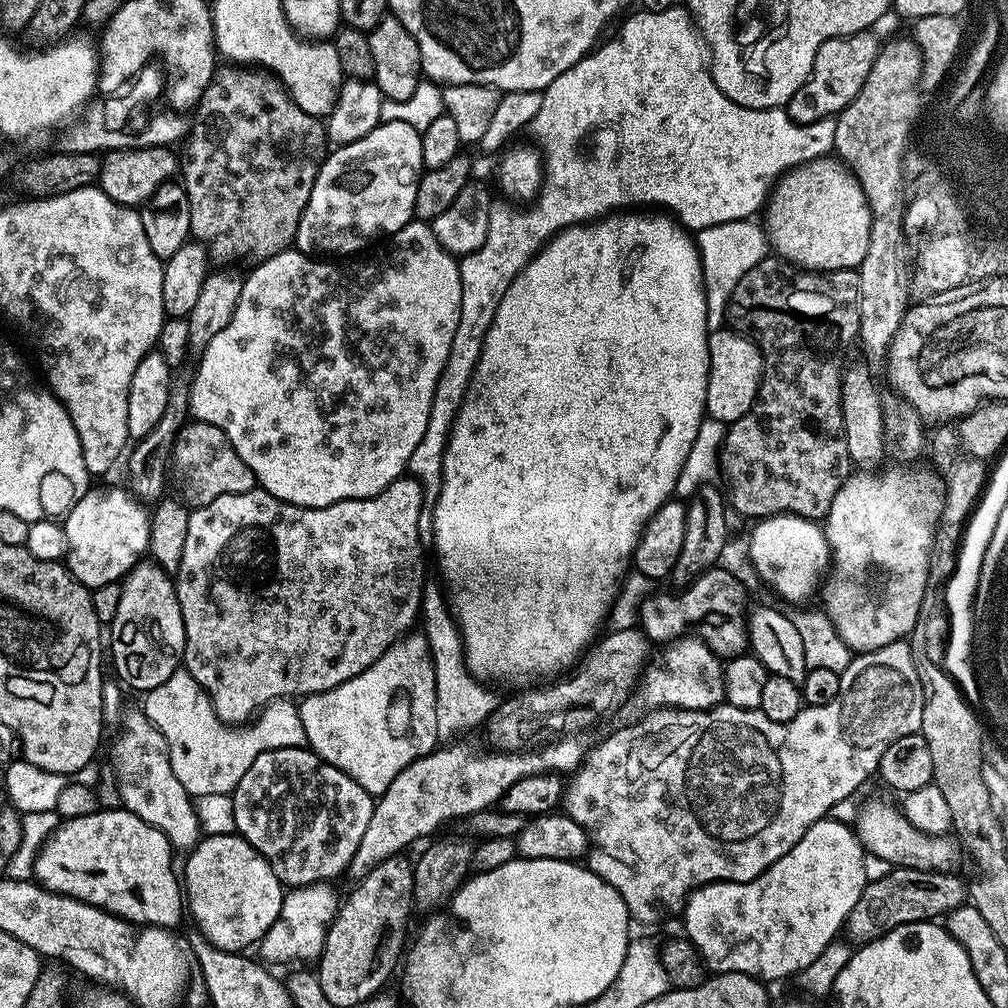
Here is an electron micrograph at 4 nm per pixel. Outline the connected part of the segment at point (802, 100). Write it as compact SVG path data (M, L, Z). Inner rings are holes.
M869 30L849 36L835 36L818 46L808 81L786 106L788 116L795 124L813 124L835 117L855 98L858 90L862 90L862 82L866 82L866 74L870 74L870 66L874 66L874 58L878 58L882 47L882 40L874 33Z

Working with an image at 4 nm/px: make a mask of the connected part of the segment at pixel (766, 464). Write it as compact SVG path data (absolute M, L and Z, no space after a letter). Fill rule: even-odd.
M843 268L837 272L813 272L805 270L800 275L800 288L798 288L798 298L792 302L796 306L793 312L774 311L772 309L760 309L748 312L746 318L754 326L755 331L750 334L750 339L760 348L760 353L764 359L764 378L760 381L760 395L756 405L751 408L742 418L738 418L733 424L727 425L724 433L724 441L720 447L719 471L724 472L724 480L728 483L726 487L726 500L731 511L740 516L752 516L751 518L763 518L766 516L778 516L781 514L791 514L793 516L804 516L807 520L823 521L831 509L834 498L840 490L841 484L848 479L853 471L854 465L848 457L848 447L844 437L844 414L842 410L842 371L840 372L840 356L836 353L836 344L828 340L832 332L828 328L820 328L816 320L825 320L828 324L840 324L844 332L855 333L860 323L858 311L858 301L860 299L860 274L859 271Z

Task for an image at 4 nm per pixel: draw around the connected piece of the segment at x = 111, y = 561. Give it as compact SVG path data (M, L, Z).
M96 486L89 487L62 523L68 542L66 567L89 590L123 581L147 553L152 530L149 509L131 491Z

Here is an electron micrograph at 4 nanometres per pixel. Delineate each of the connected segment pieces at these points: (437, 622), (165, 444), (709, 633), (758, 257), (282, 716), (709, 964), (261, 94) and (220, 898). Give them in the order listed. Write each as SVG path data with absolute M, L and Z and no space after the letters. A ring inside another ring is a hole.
M432 582L425 583L422 601L422 631L428 637L428 645L434 662L436 709L438 710L436 739L440 742L452 742L464 733L462 731L466 728L474 728L478 724L483 725L496 709L498 696L488 689L491 687L487 683L481 682L468 669L468 662L464 658L464 637L460 634L460 626L456 622L455 615L450 611L449 601L442 588L441 592L438 585Z
M189 358L172 369L170 402L166 402L166 414L162 414L162 418L158 421L158 426L154 426L154 430L150 430L150 434L146 434L146 438L135 441L134 447L127 453L128 476L132 479L130 488L141 501L149 502L148 500L152 500L151 502L156 502L165 495L164 483L169 483L170 480L172 447L176 441L176 436L190 416L188 403L192 393L192 383L196 377L196 366L197 361Z
M724 566L712 568L709 572L703 572L698 579L691 584L681 587L680 593L675 596L672 592L656 592L648 596L640 604L640 621L638 627L649 641L667 645L673 640L679 640L685 636L695 636L696 639L708 644L713 652L721 658L731 658L741 655L746 648L746 607L740 597L740 580L732 572L727 572Z
M755 219L735 220L734 222L722 222L718 226L699 229L694 239L696 248L700 251L700 261L704 271L704 293L706 294L706 306L708 307L708 326L715 330L725 323L724 311L730 308L730 301L738 282L758 262L766 259L770 252L770 241L767 231L756 225Z
M187 670L174 672L162 685L143 693L142 699L144 716L166 738L174 775L193 798L231 794L238 782L242 782L242 774L254 766L258 754L275 748L303 748L308 744L300 709L291 699L272 700L254 723L234 729L216 717L204 687Z
M825 818L810 826L795 846L758 878L750 882L717 880L688 893L682 909L684 928L688 931L685 933L709 973L741 972L761 982L795 977L841 935L849 914L870 883L870 875L864 865L866 849L859 835L842 821L832 819Z
M242 66L217 67L198 108L200 116L191 129L184 156L182 152L182 183L190 202L192 236L205 242L211 255L220 260L249 253L261 261L289 251L330 144L325 125L303 112L278 80Z
M239 834L204 836L187 856L184 872L182 868L182 888L186 893L187 911L196 918L195 925L199 931L208 937L208 942L214 947L227 952L240 954L251 944L259 945L274 926L286 895L285 885L280 883L266 857Z

